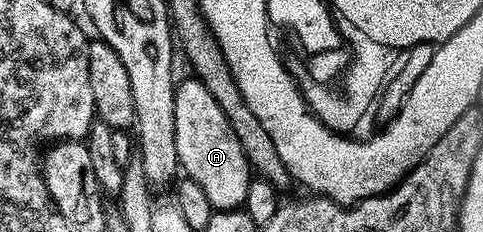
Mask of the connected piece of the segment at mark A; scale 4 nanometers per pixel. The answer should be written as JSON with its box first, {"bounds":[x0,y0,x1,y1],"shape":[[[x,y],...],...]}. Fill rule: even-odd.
{"bounds":[175,79,253,210],"shape":[[[190,79],[190,81],[180,80],[175,86],[175,122],[177,123],[177,155],[179,156],[179,168],[186,176],[193,179],[193,183],[205,191],[205,196],[209,199],[212,210],[216,209],[237,209],[245,203],[245,191],[249,191],[249,183],[253,180],[253,170],[246,159],[245,152],[242,151],[241,145],[238,143],[237,135],[233,133],[233,127],[230,126],[230,121],[226,117],[224,111],[218,106],[218,101],[213,99],[209,93],[209,88],[199,80]]]}

